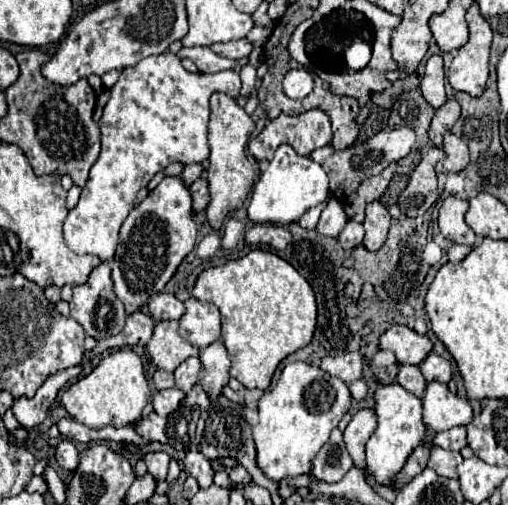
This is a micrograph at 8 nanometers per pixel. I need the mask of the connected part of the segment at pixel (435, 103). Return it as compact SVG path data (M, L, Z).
M435 54L425 64L425 76L421 80L421 92L425 100L437 110L447 102L445 96L445 72L443 72L443 58Z

